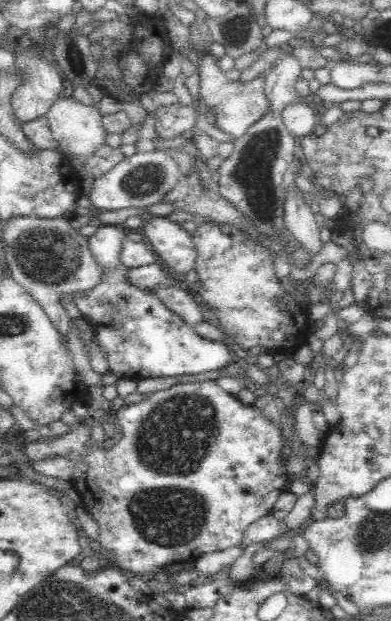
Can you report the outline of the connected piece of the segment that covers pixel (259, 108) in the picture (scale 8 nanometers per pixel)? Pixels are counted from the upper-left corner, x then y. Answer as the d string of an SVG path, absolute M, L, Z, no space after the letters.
M212 54L200 57L199 92L203 104L206 103L214 110L217 117L217 127L237 139L265 115L274 112L273 103L271 99L267 98L264 74L254 79L254 81L240 86L238 82L229 81L225 77L224 72L216 65L215 60L216 57Z

